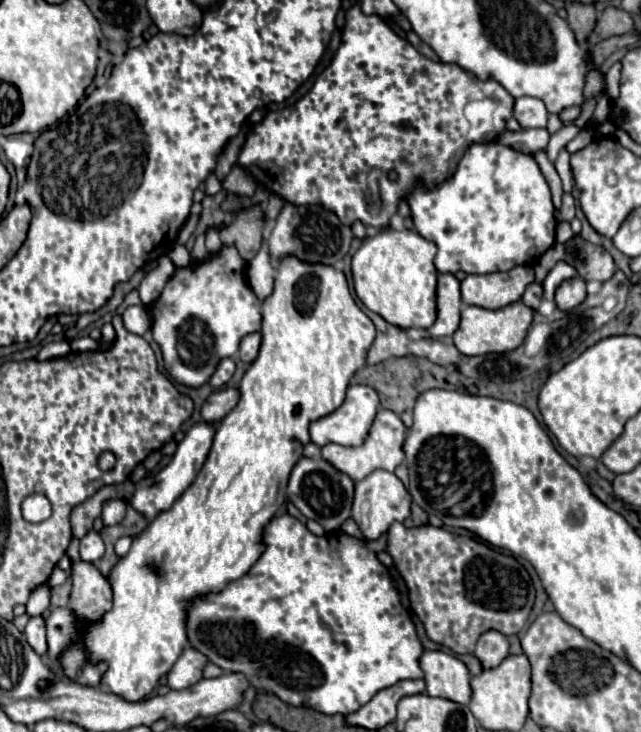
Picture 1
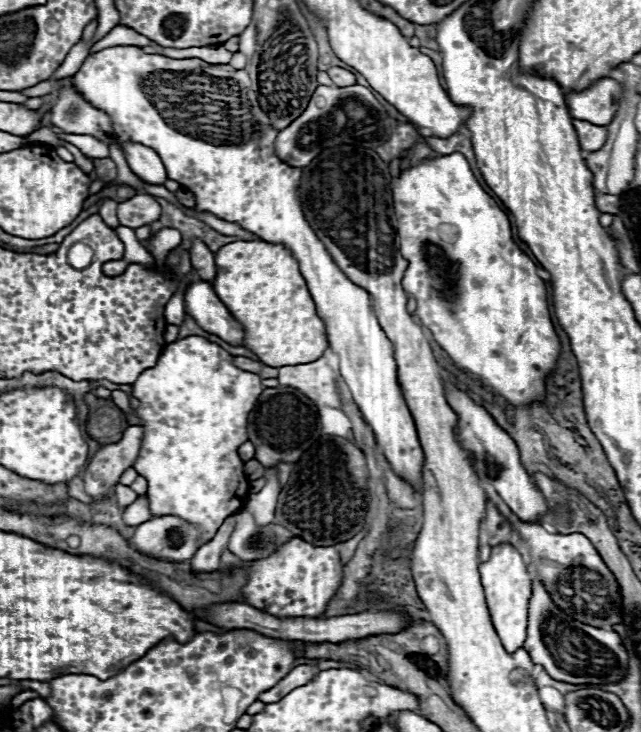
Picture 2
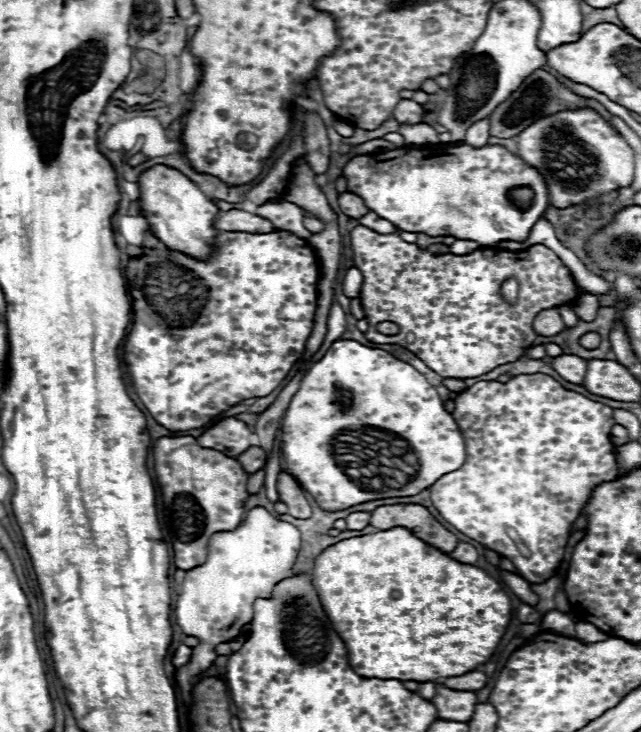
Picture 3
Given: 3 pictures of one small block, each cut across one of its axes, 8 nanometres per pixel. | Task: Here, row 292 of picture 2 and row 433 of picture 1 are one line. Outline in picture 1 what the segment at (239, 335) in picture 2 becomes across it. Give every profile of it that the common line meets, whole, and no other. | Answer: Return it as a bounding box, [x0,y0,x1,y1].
[128,420,216,520]

